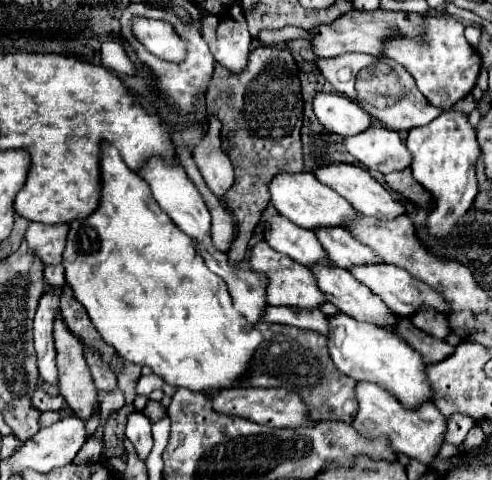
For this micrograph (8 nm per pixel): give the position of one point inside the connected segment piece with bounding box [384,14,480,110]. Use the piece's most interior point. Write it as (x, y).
(445, 67)

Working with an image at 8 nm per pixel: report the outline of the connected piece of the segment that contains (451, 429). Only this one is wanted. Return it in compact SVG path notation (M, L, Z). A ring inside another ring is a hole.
M452 414L448 418L448 432L446 432L446 442L464 442L468 430L476 424L474 418L464 416L464 414Z

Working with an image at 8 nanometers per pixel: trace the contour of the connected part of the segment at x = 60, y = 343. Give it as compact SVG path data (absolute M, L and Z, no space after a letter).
M56 314L54 320L54 342L56 342L56 364L58 364L58 372L60 372L60 394L66 398L68 406L72 408L72 412L82 418L82 420L90 420L94 406L98 404L98 390L92 382L88 364L84 360L84 352L82 352L82 342L68 330L68 326L62 322L62 314Z

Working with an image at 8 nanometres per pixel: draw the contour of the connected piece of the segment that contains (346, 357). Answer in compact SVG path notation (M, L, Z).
M346 314L328 318L328 324L330 356L342 374L354 378L356 382L374 382L386 388L404 408L418 408L422 404L434 402L434 390L426 378L426 364L422 354L408 346L396 332L358 322Z

